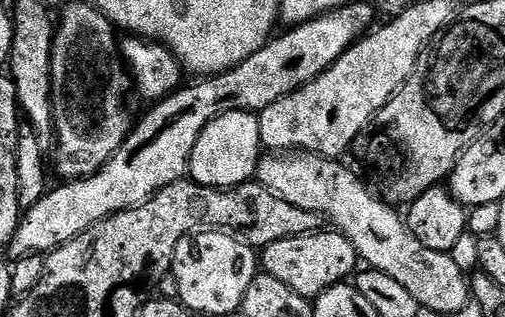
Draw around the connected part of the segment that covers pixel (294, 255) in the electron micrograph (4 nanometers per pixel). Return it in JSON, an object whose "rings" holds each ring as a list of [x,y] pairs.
{"rings":[[[331,228],[325,230],[285,240],[273,240],[273,244],[262,247],[262,273],[273,276],[273,280],[281,280],[281,284],[289,284],[297,296],[308,300],[314,300],[329,288],[346,283],[360,265],[359,253],[344,234]]]}

